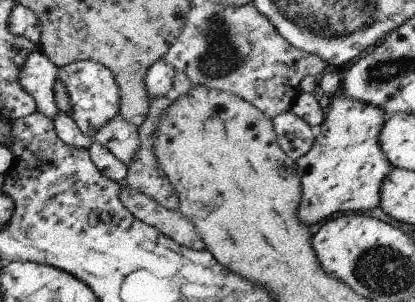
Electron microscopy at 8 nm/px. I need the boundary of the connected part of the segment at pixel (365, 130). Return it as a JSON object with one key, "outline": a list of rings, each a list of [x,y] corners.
{"outline":[[[345,94],[332,96],[328,114],[316,130],[312,148],[296,160],[301,180],[298,220],[314,226],[338,212],[364,213],[379,206],[382,181],[391,164],[379,145],[379,134],[386,114],[374,105],[349,99]]]}

